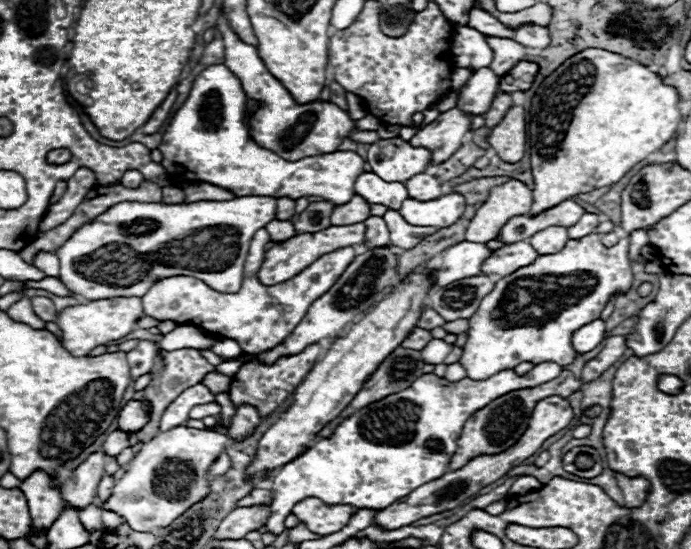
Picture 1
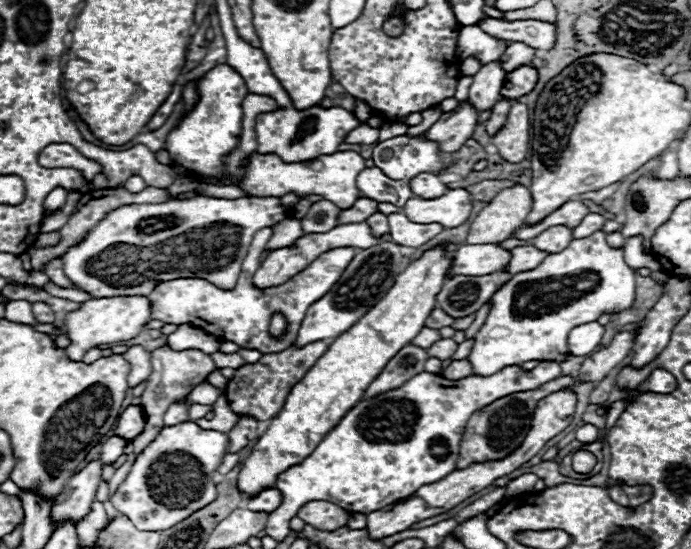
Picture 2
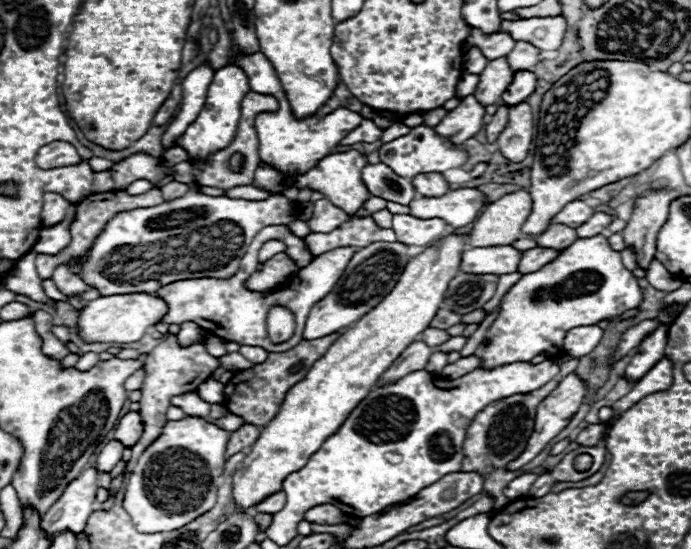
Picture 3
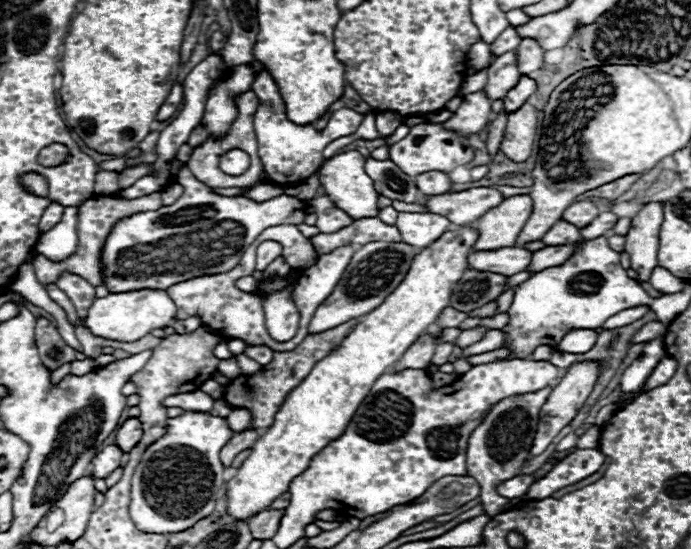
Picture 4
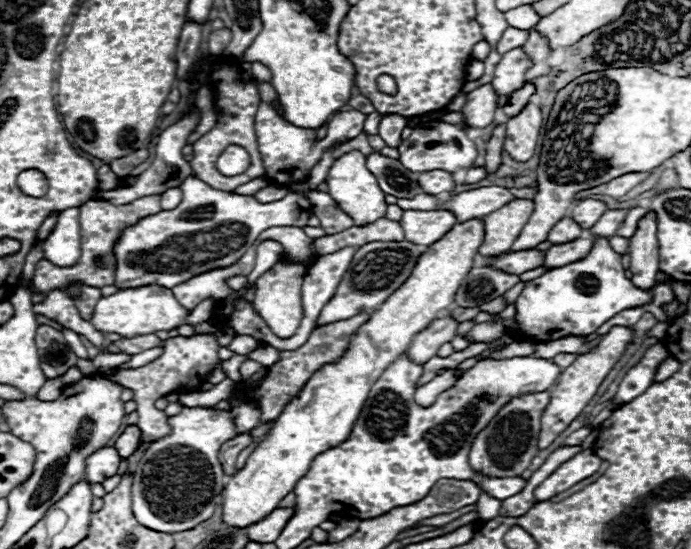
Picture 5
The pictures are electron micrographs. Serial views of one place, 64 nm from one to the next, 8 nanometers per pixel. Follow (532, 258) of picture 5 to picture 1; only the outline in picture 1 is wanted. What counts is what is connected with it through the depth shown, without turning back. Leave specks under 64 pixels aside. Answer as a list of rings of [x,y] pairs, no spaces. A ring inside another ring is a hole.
[[[460,242],[454,244],[452,248],[444,250],[440,254],[440,266],[436,268],[436,284],[438,286],[446,286],[454,280],[460,278],[470,278],[470,276],[478,276],[482,274],[482,260],[486,260],[486,256],[490,256],[490,250],[486,244],[478,244],[478,242]]]

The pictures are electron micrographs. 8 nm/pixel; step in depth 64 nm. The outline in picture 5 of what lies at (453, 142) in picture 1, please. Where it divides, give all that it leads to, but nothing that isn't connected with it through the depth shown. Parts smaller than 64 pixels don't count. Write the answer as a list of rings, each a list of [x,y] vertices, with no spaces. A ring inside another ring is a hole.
[[[484,84],[468,94],[468,104],[462,108],[470,128],[486,128],[496,120],[498,94],[492,84]]]

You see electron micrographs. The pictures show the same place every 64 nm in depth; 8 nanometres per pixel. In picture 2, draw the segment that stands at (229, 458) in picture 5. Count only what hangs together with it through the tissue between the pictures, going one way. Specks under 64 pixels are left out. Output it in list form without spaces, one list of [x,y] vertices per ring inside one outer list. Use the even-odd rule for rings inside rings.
[[[240,418],[238,424],[228,432],[228,452],[234,454],[234,452],[240,452],[242,448],[246,448],[246,444],[252,444],[260,438],[258,434],[258,422],[254,418]]]

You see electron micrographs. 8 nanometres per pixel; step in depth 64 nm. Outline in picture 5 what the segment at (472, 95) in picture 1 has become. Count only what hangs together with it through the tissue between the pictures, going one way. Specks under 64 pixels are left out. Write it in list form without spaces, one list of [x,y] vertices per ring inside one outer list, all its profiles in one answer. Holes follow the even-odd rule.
[[[514,48],[506,52],[500,64],[496,66],[492,86],[496,88],[498,94],[510,94],[522,88],[522,84],[526,84],[526,70],[532,68],[532,64],[534,62],[526,56],[522,48]]]

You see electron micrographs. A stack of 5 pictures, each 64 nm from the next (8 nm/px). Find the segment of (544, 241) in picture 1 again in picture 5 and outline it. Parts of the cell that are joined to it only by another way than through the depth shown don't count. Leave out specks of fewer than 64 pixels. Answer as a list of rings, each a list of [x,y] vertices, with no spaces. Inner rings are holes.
[[[570,216],[562,218],[552,230],[550,230],[550,242],[552,244],[564,244],[564,242],[572,242],[576,238],[582,236],[582,228],[576,220],[570,220]]]

